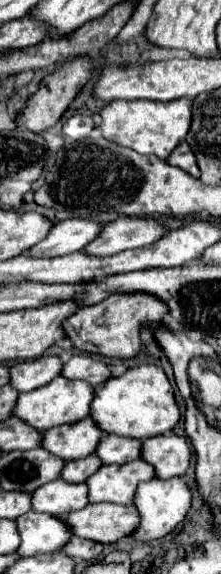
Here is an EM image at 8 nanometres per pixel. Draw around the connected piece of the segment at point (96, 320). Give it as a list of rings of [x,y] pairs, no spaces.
[[[111,294],[109,298],[93,304],[79,308],[73,316],[63,320],[63,332],[71,340],[71,344],[77,350],[85,350],[91,354],[101,354],[109,358],[133,358],[141,350],[141,338],[139,338],[139,328],[143,322],[159,322],[167,314],[167,306],[145,294]]]

